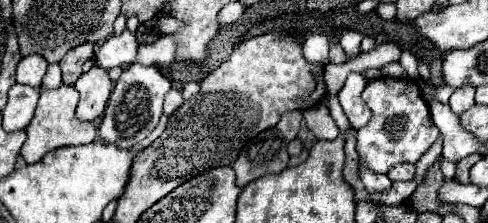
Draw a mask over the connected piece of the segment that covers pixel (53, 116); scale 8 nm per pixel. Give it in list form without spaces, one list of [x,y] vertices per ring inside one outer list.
[[[62,84],[54,90],[42,90],[40,92],[36,114],[26,128],[28,140],[22,146],[22,158],[26,160],[26,164],[34,164],[34,162],[42,160],[42,156],[50,150],[56,150],[56,148],[62,148],[62,146],[90,144],[90,142],[96,140],[96,136],[98,136],[96,126],[92,122],[82,122],[82,120],[76,118],[76,114],[74,114],[76,104],[78,104],[78,92],[74,90],[74,86]]]

